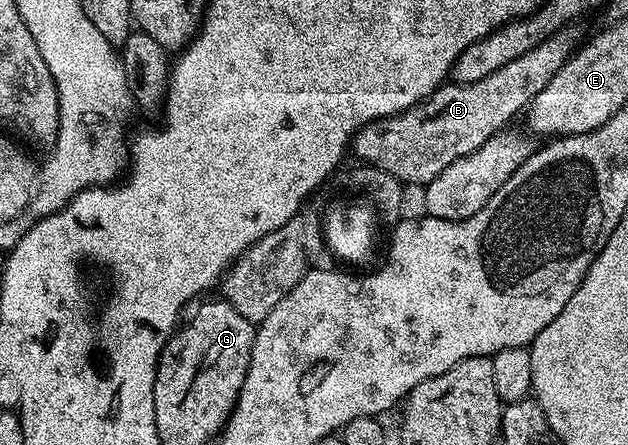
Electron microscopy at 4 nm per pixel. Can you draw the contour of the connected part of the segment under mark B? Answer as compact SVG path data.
M555 30L526 54L498 67L498 71L486 75L486 79L478 79L478 83L439 85L427 99L406 112L362 126L350 142L351 152L356 152L361 162L375 169L390 171L390 175L405 186L429 185L450 167L450 163L454 163L454 159L478 151L486 139L509 126L511 120L550 83L574 52L576 35L570 30Z

